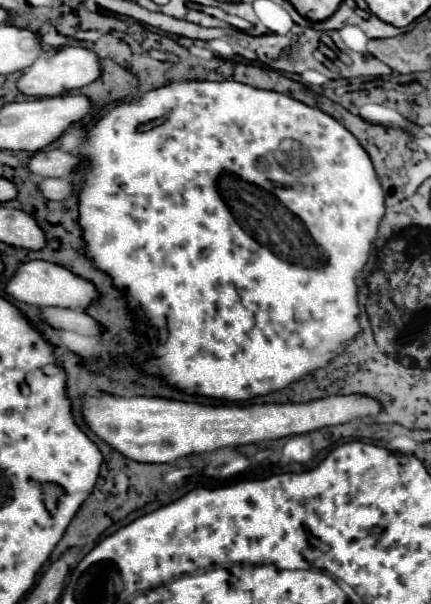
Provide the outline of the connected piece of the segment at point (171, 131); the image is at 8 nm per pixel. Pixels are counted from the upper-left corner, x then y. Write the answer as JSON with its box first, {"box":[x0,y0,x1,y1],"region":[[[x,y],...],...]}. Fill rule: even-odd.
{"box":[80,81,384,401],"region":[[[180,81],[154,89],[140,101],[116,105],[88,131],[82,153],[92,161],[92,169],[80,195],[80,227],[84,231],[86,255],[98,269],[114,279],[118,289],[126,291],[132,305],[138,305],[144,313],[162,311],[166,317],[166,343],[158,345],[152,351],[152,357],[134,357],[132,353],[132,359],[136,359],[146,373],[162,375],[170,385],[194,395],[246,401],[254,395],[282,389],[308,371],[328,365],[328,361],[360,333],[356,319],[358,287],[354,279],[368,261],[370,245],[376,239],[378,223],[384,215],[384,193],[368,153],[334,117],[282,93],[252,89],[236,81]],[[244,205],[256,205],[256,215],[248,215]]]}

